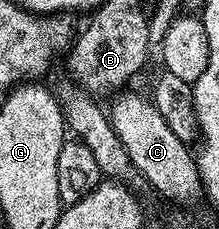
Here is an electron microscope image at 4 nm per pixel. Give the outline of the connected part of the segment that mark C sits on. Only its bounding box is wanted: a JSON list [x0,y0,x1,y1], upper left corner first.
[110,92,201,201]

